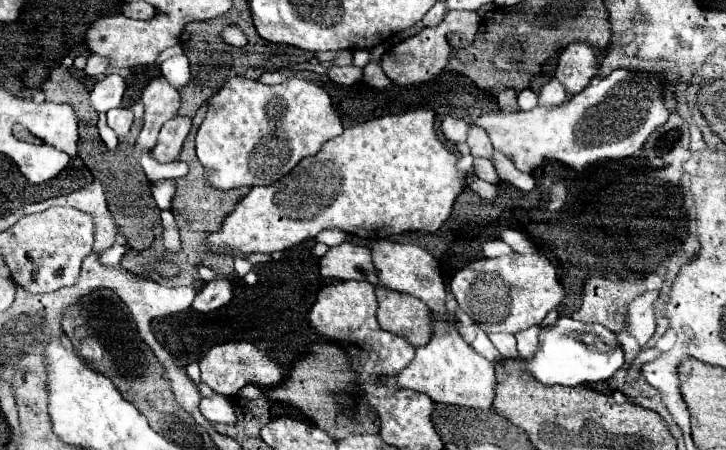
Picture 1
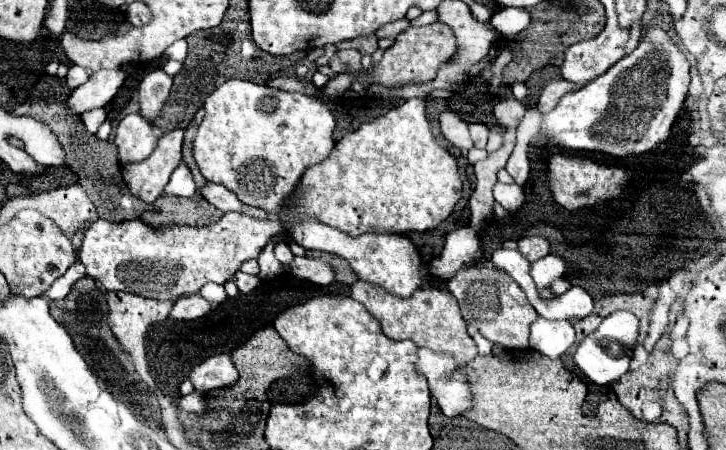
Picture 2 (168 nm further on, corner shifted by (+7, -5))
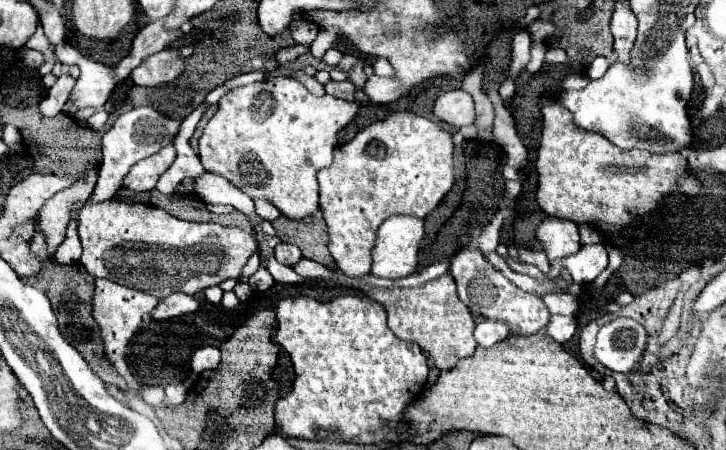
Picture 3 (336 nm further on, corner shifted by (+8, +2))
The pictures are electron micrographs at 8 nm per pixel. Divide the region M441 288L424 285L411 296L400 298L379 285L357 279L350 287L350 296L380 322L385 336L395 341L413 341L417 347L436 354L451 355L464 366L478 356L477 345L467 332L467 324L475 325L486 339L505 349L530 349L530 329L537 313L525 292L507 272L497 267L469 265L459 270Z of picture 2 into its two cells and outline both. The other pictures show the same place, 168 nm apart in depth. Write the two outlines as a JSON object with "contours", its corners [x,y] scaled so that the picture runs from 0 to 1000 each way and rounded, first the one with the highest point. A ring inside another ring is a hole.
{"contours":[[[[646,589],[614,624],[612,640],[627,658],[642,718],[654,722],[669,753],[696,776],[730,776],[730,731],[740,709],[740,696],[723,649],[698,604],[685,593]]],[[[494,620],[482,638],[483,656],[500,676],[506,691],[523,716],[528,742],[544,758],[569,758],[577,773],[601,787],[621,789],[629,807],[642,813],[658,791],[652,749],[645,742],[642,711],[635,700],[632,673],[617,642],[581,636],[561,662],[533,649],[530,640]]]]}

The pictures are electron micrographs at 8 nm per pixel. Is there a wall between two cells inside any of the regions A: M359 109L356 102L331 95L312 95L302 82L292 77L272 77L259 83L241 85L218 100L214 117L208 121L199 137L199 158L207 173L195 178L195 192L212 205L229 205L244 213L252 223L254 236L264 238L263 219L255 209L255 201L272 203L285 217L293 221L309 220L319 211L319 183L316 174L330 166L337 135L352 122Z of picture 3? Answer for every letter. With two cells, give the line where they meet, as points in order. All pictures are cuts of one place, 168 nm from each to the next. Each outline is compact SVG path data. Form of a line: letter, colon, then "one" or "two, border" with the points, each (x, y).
A: two, border (207, 172), (223, 176), (254, 201)

